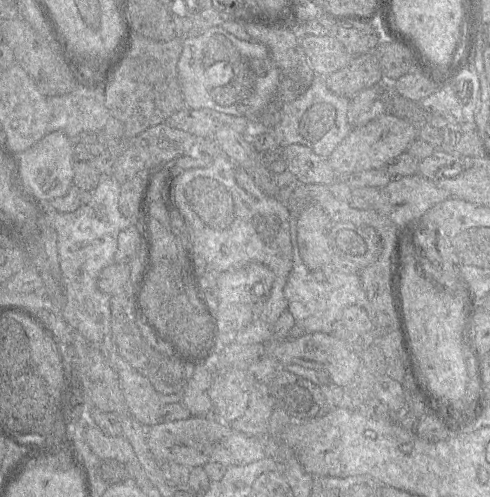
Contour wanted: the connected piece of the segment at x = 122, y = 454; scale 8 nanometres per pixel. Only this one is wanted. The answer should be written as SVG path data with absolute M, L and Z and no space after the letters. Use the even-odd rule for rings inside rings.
M94 424L86 428L85 441L100 460L115 460L127 464L136 459L130 442L123 435L107 436Z

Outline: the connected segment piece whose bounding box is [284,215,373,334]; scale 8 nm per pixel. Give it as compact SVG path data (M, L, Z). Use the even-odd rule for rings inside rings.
M290 215L290 238L293 252L293 265L284 287L288 311L293 315L296 325L305 333L322 332L330 334L333 323L341 319L342 311L352 305L363 307L373 321L373 307L364 291L357 274L347 274L335 270L331 265L323 271L310 271L301 258L295 217Z

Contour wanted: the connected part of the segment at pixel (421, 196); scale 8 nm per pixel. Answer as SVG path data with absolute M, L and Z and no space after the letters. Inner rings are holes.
M416 173L393 178L380 188L372 208L387 217L398 229L402 229L411 221L419 220L430 208L449 197L449 193L437 187L434 181Z

